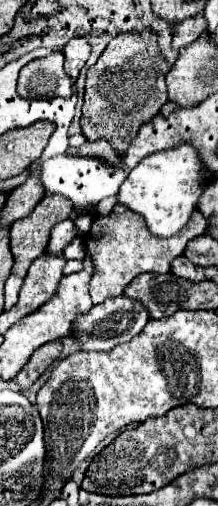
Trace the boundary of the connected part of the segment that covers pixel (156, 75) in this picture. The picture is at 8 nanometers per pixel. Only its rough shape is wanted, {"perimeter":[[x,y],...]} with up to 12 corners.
{"perimeter":[[153,30],[115,36],[87,70],[85,138],[123,154],[167,102]]}

